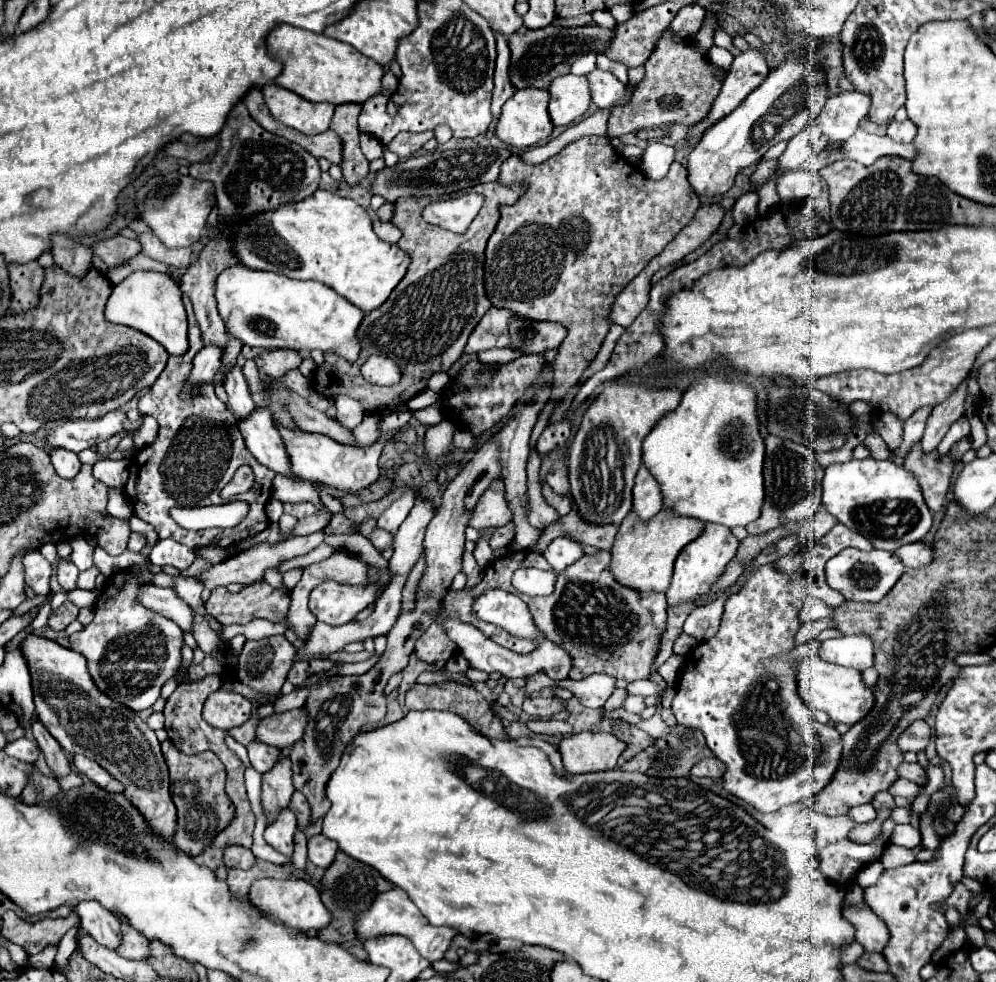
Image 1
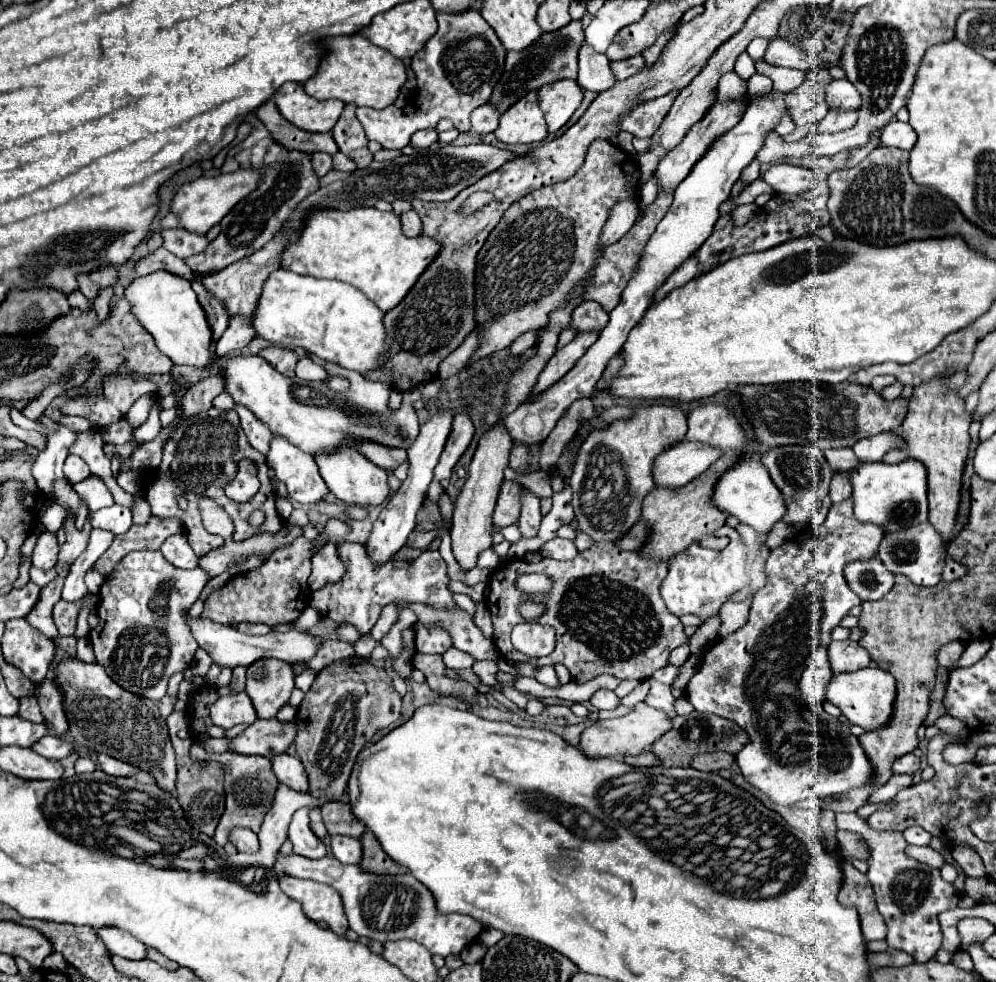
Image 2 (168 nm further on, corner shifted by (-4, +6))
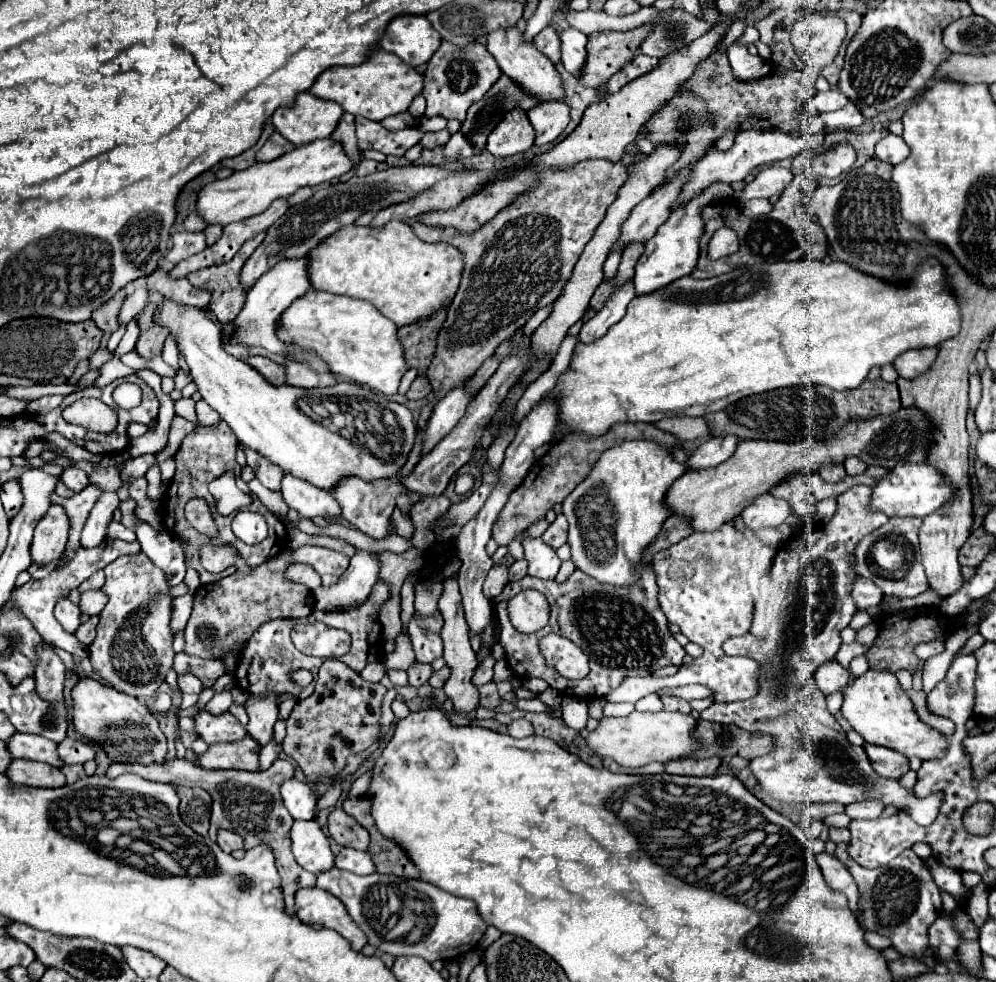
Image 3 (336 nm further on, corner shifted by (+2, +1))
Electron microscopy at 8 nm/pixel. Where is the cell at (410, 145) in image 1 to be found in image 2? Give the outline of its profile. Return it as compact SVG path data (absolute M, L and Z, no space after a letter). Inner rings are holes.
M421 130L417 134L413 134L413 140L411 140L411 146L413 148L427 148L431 144L437 142L437 130Z

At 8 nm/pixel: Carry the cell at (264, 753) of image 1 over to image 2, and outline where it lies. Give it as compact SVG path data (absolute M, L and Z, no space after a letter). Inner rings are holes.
M279 754L279 756L273 756L271 760L273 760L273 772L281 784L297 792L309 792L307 772L299 758L289 756L289 754Z

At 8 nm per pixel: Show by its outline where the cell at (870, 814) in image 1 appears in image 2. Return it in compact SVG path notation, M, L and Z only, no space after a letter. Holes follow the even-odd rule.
M853 812L837 814L835 822L839 830L849 830L859 834L869 848L867 878L875 890L877 910L881 912L887 924L887 944L891 948L909 952L915 958L915 962L931 960L941 948L941 940L943 940L937 916L939 912L955 908L961 898L961 892L953 884L945 882L937 868L929 868L927 864L911 860L905 854L903 834L875 832L867 826L865 818L859 818Z

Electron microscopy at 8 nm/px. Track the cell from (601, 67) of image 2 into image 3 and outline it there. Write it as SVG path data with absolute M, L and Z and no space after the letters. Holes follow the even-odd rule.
M577 29L561 33L561 63L573 75L579 77L587 61L587 35Z

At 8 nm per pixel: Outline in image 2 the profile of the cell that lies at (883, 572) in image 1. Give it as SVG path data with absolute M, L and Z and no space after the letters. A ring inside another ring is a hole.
M863 560L857 564L849 564L845 568L845 578L849 588L865 602L865 600L881 600L891 588L895 576L885 572L881 560Z

